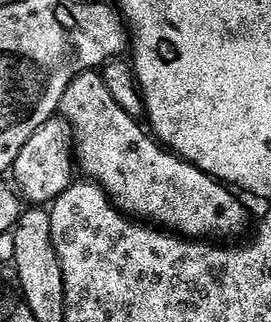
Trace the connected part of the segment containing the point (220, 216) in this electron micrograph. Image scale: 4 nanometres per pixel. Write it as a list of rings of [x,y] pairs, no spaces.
[[[99,71],[83,72],[81,76],[76,76],[74,82],[70,82],[70,86],[66,90],[66,94],[60,103],[60,112],[62,118],[70,127],[72,127],[72,143],[74,145],[74,164],[77,169],[80,168],[85,172],[87,179],[91,183],[96,184],[106,195],[109,200],[129,218],[135,218],[137,221],[143,222],[148,226],[155,226],[157,229],[173,233],[178,236],[185,237],[189,240],[199,240],[201,242],[232,242],[235,236],[240,236],[248,228],[248,208],[239,200],[241,197],[229,185],[220,183],[210,174],[206,174],[202,170],[198,170],[198,166],[194,166],[190,162],[186,162],[182,157],[176,155],[175,152],[164,147],[163,144],[157,142],[150,135],[149,129],[137,117],[126,114],[126,110],[122,110],[122,106],[118,106],[118,102],[114,102],[110,90],[106,90],[106,82],[103,75]]]

